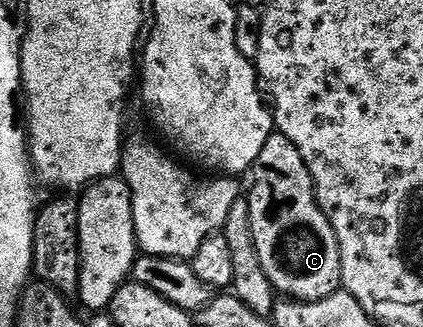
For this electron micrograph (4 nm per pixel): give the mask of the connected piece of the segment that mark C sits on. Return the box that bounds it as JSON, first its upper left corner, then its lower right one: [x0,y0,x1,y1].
[249,131,341,301]

